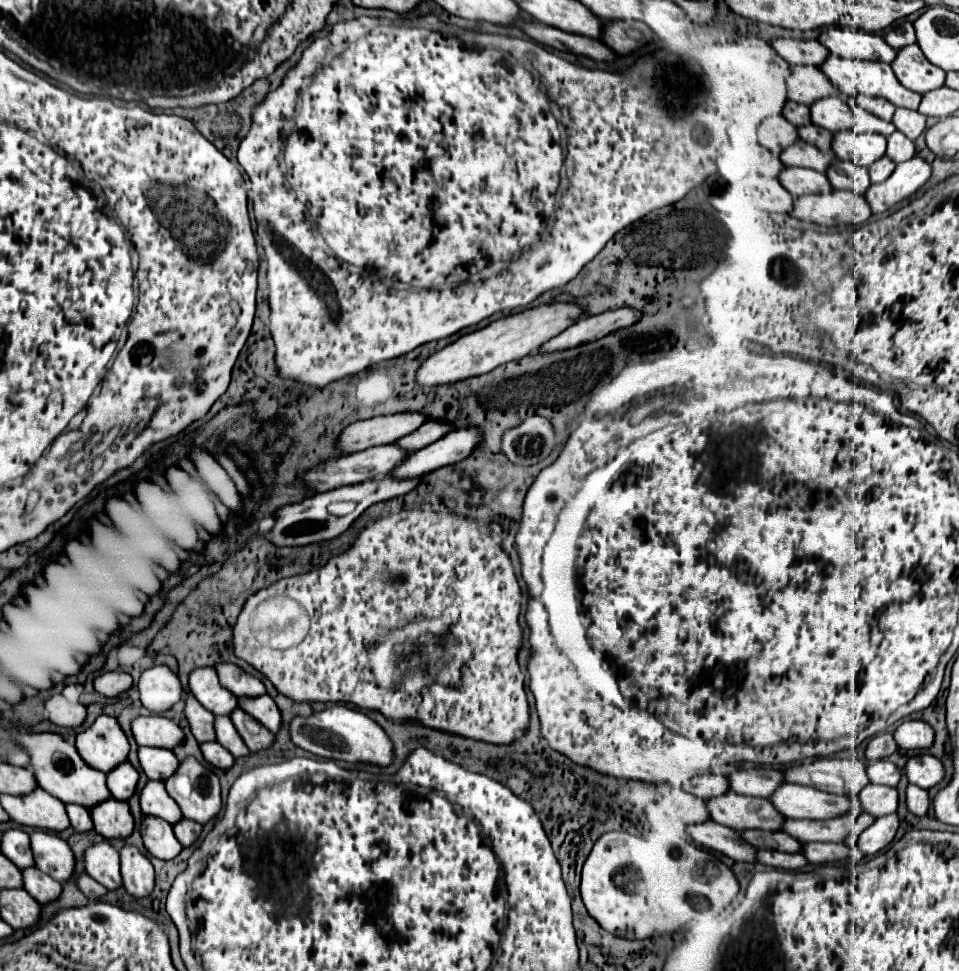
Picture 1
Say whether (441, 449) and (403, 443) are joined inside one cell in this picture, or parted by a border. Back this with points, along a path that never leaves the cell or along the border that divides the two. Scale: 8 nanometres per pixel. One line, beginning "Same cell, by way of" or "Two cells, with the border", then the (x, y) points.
Two cells, with the border (409, 453), (417, 452), (433, 444), (436, 440), (443, 438), (448, 432), (453, 430)

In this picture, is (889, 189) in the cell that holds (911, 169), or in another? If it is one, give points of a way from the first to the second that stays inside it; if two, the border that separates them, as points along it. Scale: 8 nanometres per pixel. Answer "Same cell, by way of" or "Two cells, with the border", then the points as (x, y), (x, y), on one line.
Same cell, by way of (898, 177)

